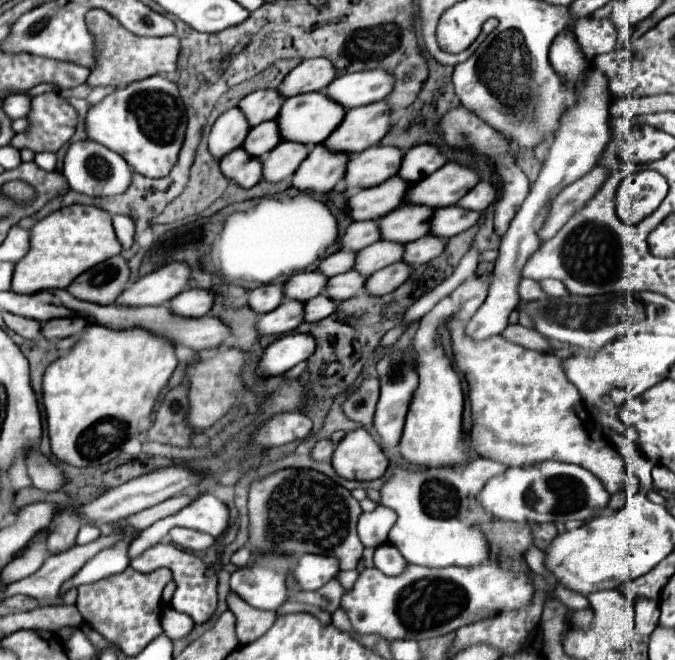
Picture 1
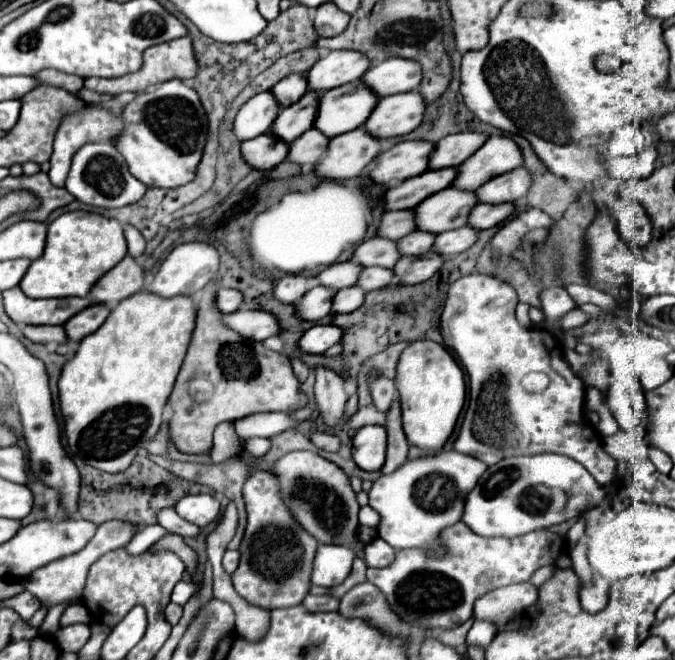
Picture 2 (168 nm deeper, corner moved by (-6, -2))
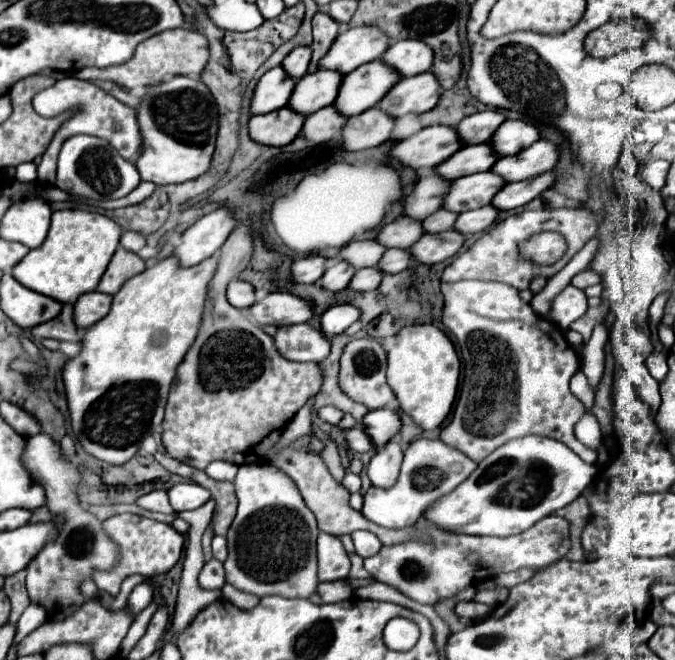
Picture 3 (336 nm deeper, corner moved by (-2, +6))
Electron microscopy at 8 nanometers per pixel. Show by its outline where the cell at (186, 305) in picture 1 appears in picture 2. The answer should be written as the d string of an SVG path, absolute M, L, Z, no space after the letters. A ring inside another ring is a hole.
M220 288L220 292L218 292L218 308L220 308L222 314L236 312L240 308L240 304L242 304L242 292Z

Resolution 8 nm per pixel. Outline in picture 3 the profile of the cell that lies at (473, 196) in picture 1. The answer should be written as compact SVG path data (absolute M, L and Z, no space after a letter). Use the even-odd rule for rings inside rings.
M538 140L532 146L524 148L524 152L518 152L516 156L500 158L490 168L490 172L504 176L504 182L522 182L530 180L532 176L550 172L556 160L558 160L558 146L546 140Z

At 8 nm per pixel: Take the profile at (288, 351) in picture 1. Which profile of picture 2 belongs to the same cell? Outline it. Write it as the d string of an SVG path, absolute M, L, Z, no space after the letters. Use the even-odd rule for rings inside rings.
M326 324L326 326L314 326L310 328L302 338L300 338L300 348L304 352L310 354L324 354L330 346L334 346L336 342L340 342L344 330L334 326L334 324Z

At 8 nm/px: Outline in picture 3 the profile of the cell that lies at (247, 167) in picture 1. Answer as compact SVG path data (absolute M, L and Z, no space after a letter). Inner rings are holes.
M286 106L268 114L252 116L248 124L248 134L258 144L280 148L290 144L300 134L302 122L304 118Z

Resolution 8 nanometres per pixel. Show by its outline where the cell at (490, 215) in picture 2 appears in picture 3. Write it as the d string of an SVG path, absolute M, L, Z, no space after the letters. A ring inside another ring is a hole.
M546 172L540 174L532 180L524 180L524 182L514 182L514 184L506 184L504 188L500 188L500 192L496 192L496 196L492 198L492 206L496 206L498 210L514 210L518 206L528 204L530 200L534 200L540 192L548 190L554 182L556 174L554 172Z

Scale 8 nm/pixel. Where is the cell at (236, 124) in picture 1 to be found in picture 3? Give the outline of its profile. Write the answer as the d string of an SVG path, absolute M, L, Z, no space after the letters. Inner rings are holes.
M280 66L268 70L254 88L250 102L250 116L268 114L276 108L284 108L290 100L290 94L296 86L296 80L290 78Z

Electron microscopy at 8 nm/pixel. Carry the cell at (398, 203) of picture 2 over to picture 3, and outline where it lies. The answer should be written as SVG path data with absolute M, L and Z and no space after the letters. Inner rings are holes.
M476 144L476 146L464 146L452 160L444 160L444 164L436 166L436 174L444 176L446 180L456 180L460 176L476 174L490 170L496 162L496 154L492 152L490 144Z

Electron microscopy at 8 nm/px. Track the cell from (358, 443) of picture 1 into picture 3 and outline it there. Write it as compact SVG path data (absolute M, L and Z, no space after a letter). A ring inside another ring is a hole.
M390 408L372 410L372 412L368 412L362 418L362 428L364 428L366 436L372 440L372 444L376 444L376 448L380 448L392 436L398 434L398 430L400 430L400 418L398 418L396 410L390 410Z

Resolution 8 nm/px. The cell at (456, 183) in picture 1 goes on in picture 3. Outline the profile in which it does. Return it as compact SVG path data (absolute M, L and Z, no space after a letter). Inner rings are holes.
M506 120L496 130L496 136L490 140L490 144L496 144L496 152L500 152L500 156L504 158L522 152L538 138L540 138L540 130L536 126L526 124L522 120Z

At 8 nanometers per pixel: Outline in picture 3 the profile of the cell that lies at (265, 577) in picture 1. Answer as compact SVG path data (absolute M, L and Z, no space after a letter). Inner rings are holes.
M244 464L240 466L234 478L234 486L238 496L238 514L226 536L228 538L228 560L224 562L226 582L258 598L270 594L284 598L308 598L318 586L318 576L316 576L318 526L316 518L304 504L296 484L284 470L272 464Z

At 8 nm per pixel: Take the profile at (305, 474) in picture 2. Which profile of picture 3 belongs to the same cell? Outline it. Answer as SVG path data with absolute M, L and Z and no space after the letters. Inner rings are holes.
M318 426L313 428L313 432L325 444L324 450L322 450L322 452L318 452L318 456L320 456L320 458L324 460L324 464L328 466L328 470L330 470L332 478L334 478L336 482L342 482L342 478L344 478L346 470L344 470L344 468L342 468L342 464L340 464L340 456L338 456L335 441L329 434L323 432Z

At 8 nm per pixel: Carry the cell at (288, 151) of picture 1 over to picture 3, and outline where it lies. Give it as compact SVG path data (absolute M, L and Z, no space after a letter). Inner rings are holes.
M326 106L304 120L300 136L304 136L308 142L324 144L328 140L338 138L342 134L344 124L346 124L346 118L340 116L334 110L334 106Z

